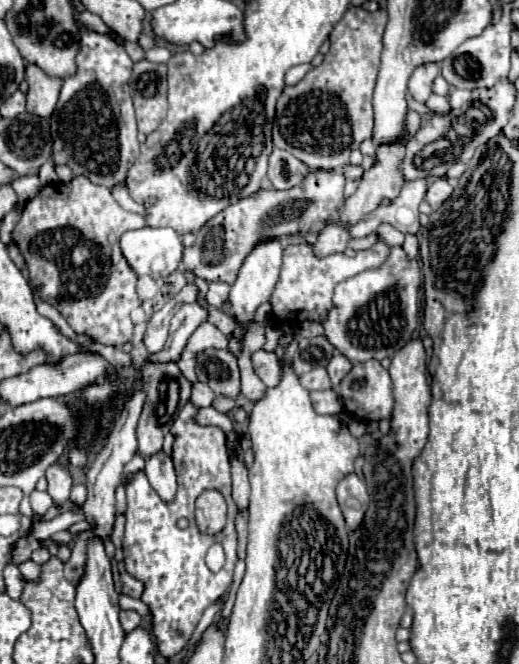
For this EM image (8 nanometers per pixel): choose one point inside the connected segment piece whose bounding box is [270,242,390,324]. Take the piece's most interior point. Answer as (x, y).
(304, 290)

